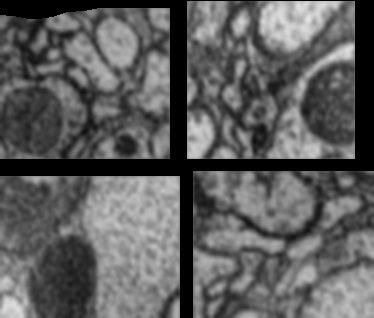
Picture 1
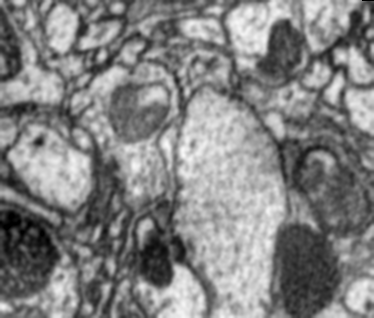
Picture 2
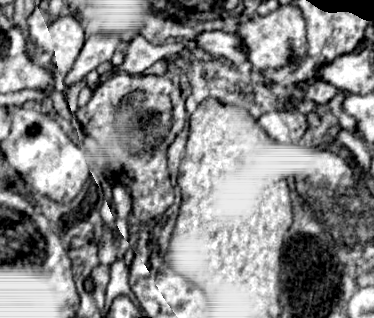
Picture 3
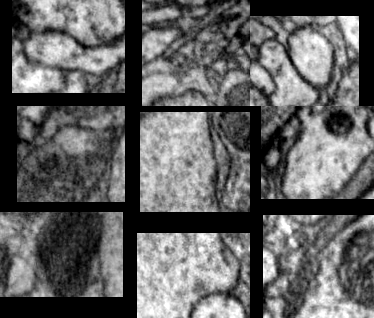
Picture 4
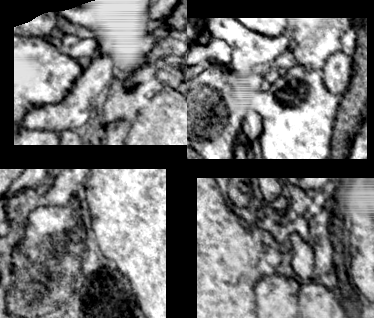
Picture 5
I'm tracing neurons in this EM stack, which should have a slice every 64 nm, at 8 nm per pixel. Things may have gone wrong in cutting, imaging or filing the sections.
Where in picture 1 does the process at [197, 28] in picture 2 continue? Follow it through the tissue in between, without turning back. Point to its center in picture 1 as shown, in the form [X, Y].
[347, 205]

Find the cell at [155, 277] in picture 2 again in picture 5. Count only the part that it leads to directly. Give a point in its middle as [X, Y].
[277, 298]

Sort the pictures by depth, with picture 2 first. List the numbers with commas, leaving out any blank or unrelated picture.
2, 3, 1, 4, 5

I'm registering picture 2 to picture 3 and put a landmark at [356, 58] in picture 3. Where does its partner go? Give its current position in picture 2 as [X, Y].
[350, 47]

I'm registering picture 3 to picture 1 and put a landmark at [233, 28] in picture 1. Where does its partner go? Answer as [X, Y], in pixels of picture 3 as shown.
[127, 197]

